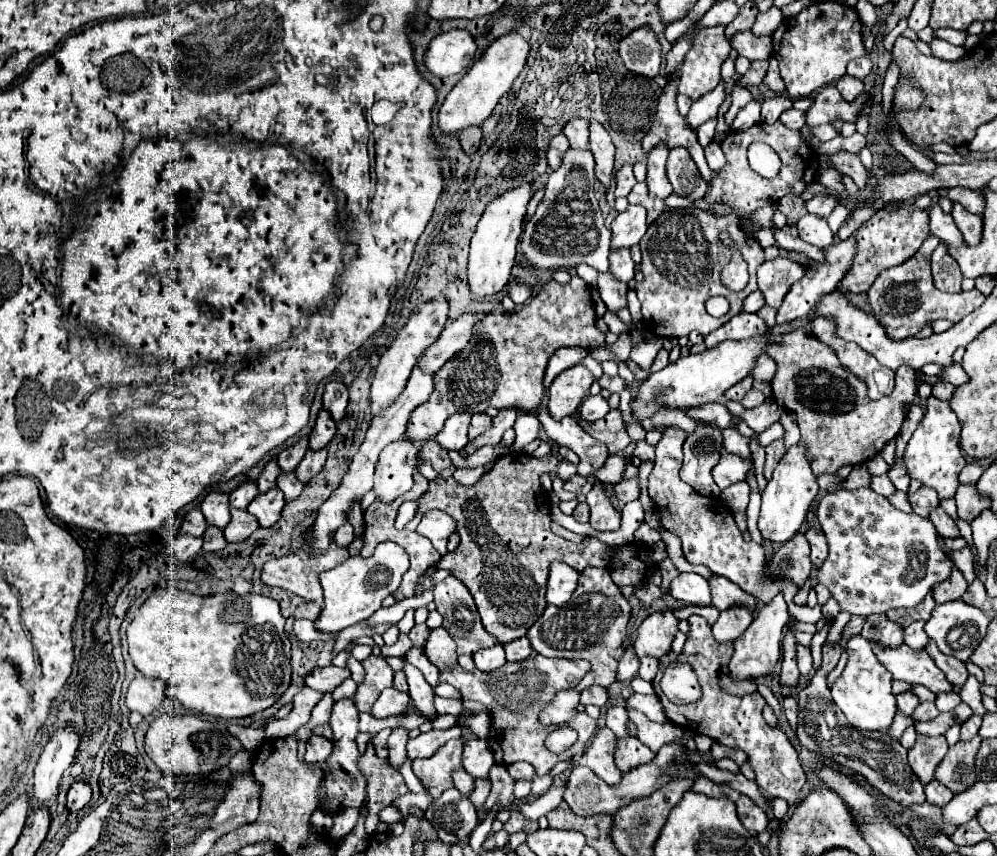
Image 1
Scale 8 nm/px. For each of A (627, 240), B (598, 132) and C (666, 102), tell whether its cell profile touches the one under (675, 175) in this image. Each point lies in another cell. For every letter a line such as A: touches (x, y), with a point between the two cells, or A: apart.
A: apart
B: apart
C: touches (692, 160)

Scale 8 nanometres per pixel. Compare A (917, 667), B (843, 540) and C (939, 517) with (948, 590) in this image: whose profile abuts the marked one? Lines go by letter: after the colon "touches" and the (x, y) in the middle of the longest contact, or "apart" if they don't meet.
A: apart
B: touches (943, 580)
C: apart

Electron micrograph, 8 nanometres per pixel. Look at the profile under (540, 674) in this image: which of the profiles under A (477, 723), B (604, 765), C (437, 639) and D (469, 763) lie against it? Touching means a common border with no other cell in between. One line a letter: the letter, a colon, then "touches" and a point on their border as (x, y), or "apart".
A: touches (490, 726)
B: touches (587, 744)
C: touches (449, 667)
D: touches (491, 751)

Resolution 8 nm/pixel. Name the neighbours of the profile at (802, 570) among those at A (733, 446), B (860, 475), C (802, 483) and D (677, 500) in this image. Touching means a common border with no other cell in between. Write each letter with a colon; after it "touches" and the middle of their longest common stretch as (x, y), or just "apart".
A: apart
B: apart
C: touches (787, 540)
D: touches (780, 576)

